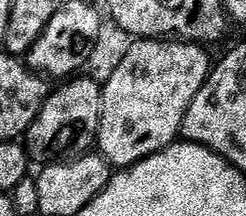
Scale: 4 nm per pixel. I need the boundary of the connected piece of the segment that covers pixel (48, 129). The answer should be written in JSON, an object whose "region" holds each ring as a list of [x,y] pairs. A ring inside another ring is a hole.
{"region":[[[76,75],[67,83],[51,90],[42,103],[42,111],[38,111],[38,119],[28,128],[22,138],[22,144],[28,151],[29,162],[43,167],[73,161],[84,156],[97,144],[96,136],[102,115],[102,85],[98,80],[85,75]]]}

